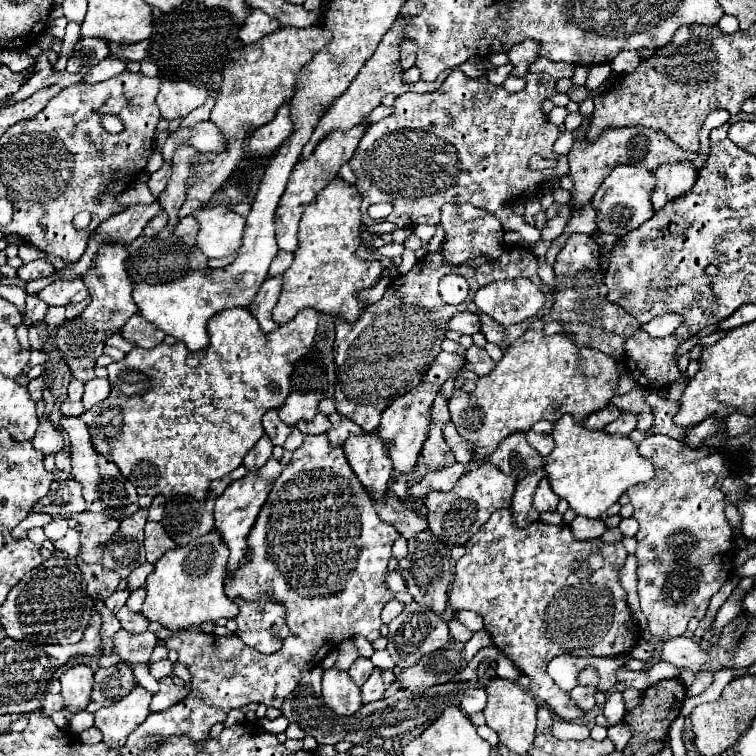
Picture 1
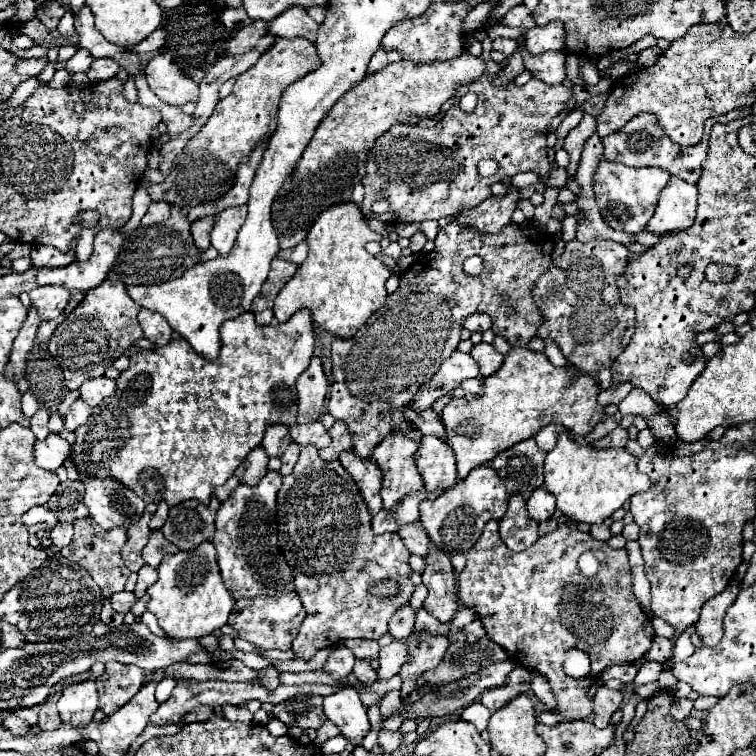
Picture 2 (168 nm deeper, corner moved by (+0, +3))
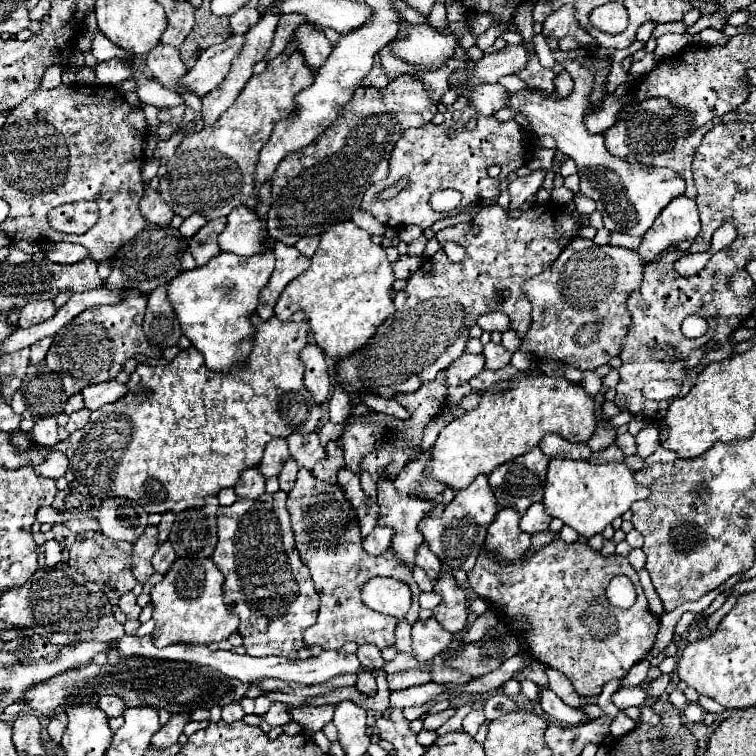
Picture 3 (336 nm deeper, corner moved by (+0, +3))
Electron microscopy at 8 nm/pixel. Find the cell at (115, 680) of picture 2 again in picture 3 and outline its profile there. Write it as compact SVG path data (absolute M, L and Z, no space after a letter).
M108 695L100 697L98 707L106 713L106 717L120 717L126 709L126 705L124 705L124 701L120 701L120 697L108 697Z

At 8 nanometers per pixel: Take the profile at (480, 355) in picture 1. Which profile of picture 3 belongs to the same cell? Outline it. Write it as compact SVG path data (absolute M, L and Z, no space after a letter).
M488 343L488 345L484 345L484 351L482 351L482 355L486 357L486 369L502 369L502 367L506 367L508 363L510 363L510 359L512 359L512 353L508 351L508 349L504 349L502 345L496 345L496 343Z

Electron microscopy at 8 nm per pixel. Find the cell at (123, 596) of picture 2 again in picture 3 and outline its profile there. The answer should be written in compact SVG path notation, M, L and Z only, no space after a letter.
M130 591L130 593L124 593L124 595L120 597L118 607L126 613L128 619L138 619L138 615L140 615L140 611L142 611L142 607L136 603L136 595L134 595L132 591Z

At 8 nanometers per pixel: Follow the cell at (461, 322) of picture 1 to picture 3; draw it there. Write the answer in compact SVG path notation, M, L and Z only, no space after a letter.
M486 313L486 315L480 317L478 325L488 333L492 333L492 331L504 333L504 331L510 329L510 319L504 313Z

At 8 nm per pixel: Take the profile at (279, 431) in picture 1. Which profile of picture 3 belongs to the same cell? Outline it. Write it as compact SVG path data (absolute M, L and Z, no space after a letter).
M276 439L276 441L270 441L266 445L266 451L264 451L264 457L262 457L262 463L260 463L260 473L270 479L274 475L280 473L280 469L284 467L284 463L288 461L288 443L284 439Z

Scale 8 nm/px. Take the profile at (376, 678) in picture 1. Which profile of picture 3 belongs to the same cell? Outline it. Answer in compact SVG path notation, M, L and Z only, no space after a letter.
M434 617L432 619L418 619L412 627L412 643L414 643L414 657L418 661L430 661L432 657L440 655L452 643L452 633L448 633Z

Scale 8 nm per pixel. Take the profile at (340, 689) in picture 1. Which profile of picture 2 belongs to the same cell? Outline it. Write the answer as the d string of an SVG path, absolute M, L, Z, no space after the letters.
M350 685L324 697L324 713L354 745L360 745L370 729L366 707L360 701L360 693Z

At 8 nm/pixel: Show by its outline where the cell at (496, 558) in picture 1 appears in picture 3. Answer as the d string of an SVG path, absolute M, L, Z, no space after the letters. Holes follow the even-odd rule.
M554 539L544 549L534 553L528 561L514 561L512 565L496 563L486 555L486 551L482 551L474 569L468 573L468 583L478 597L488 599L488 603L500 613L502 621L510 625L510 629L524 627L528 651L532 653L532 657L552 669L562 671L582 697L600 695L602 687L608 681L624 679L630 667L642 661L656 641L660 621L648 609L648 601L640 587L636 569L628 563L626 557L602 557L602 553L592 551L582 541L568 545L562 539ZM614 575L628 575L630 581L634 581L638 601L628 611L610 605L610 601L606 599L606 585Z

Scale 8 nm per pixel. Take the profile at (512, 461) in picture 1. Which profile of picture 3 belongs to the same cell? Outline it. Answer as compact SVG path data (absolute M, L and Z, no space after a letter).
M532 449L500 465L500 469L488 477L498 505L516 509L524 515L532 503L542 501L548 463L550 459L546 457L544 463L544 453L540 449Z

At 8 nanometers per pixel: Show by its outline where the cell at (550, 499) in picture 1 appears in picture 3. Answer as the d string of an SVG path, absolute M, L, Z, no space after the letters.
M536 503L536 505L532 505L532 507L526 511L526 515L520 519L520 529L522 529L524 533L530 533L530 535L542 533L542 531L548 531L550 521L552 521L552 517L548 517L548 515L544 513L544 505L542 505L542 503Z

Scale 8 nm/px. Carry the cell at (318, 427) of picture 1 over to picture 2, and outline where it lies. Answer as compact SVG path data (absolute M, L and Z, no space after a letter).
M314 421L310 425L292 425L290 435L300 445L314 445L318 449L326 447L330 443L330 435L326 427L320 421Z

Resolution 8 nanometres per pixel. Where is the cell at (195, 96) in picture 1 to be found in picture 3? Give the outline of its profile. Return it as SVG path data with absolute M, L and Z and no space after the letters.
M156 45L146 57L146 65L152 71L152 75L156 77L156 81L160 81L164 87L176 89L178 93L186 91L176 85L176 79L186 73L186 65L182 63L180 51L176 47Z

